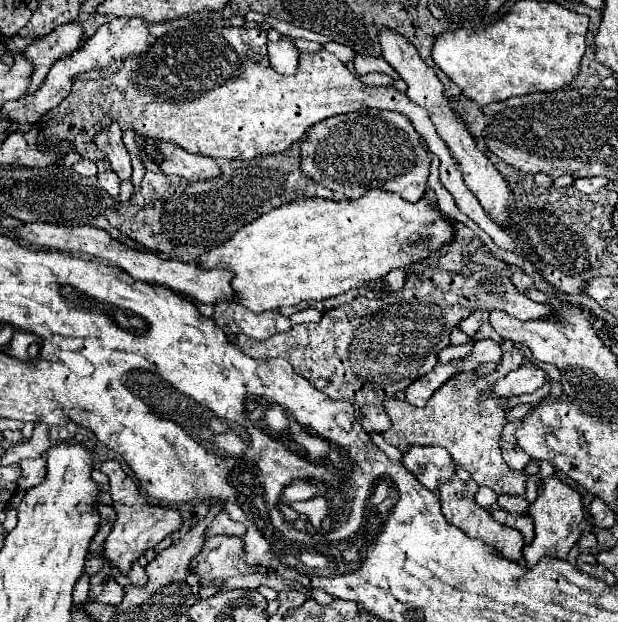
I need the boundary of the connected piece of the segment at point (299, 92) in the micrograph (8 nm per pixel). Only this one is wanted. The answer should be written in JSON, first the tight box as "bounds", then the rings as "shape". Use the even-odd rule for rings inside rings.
{"bounds":[37,20,585,294],"shape":[[[175,20],[171,22],[171,30],[157,38],[147,52],[121,60],[113,78],[73,78],[73,88],[59,108],[49,110],[37,122],[37,140],[41,144],[69,140],[73,150],[83,158],[107,162],[107,154],[97,150],[93,138],[115,120],[121,132],[135,132],[143,166],[163,160],[151,142],[171,142],[191,154],[203,154],[209,158],[251,160],[287,150],[293,142],[299,142],[313,124],[337,114],[357,112],[361,108],[401,112],[425,138],[429,150],[439,156],[441,184],[453,194],[459,210],[493,238],[499,248],[529,262],[549,284],[567,294],[579,294],[579,288],[585,284],[583,280],[567,276],[533,254],[527,254],[521,242],[487,217],[477,198],[465,186],[445,142],[435,132],[429,114],[425,114],[425,110],[413,104],[405,94],[391,86],[371,88],[361,84],[359,78],[327,50],[301,52],[299,66],[293,76],[277,74],[269,66],[263,52],[267,52],[267,34],[259,28],[227,28],[207,24],[205,20]]]}

